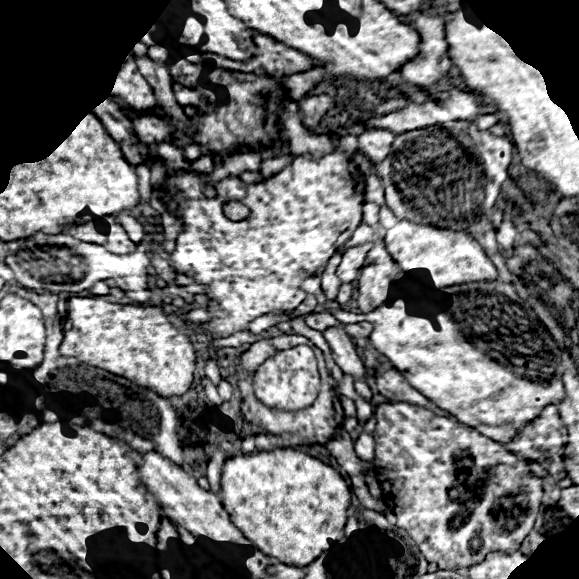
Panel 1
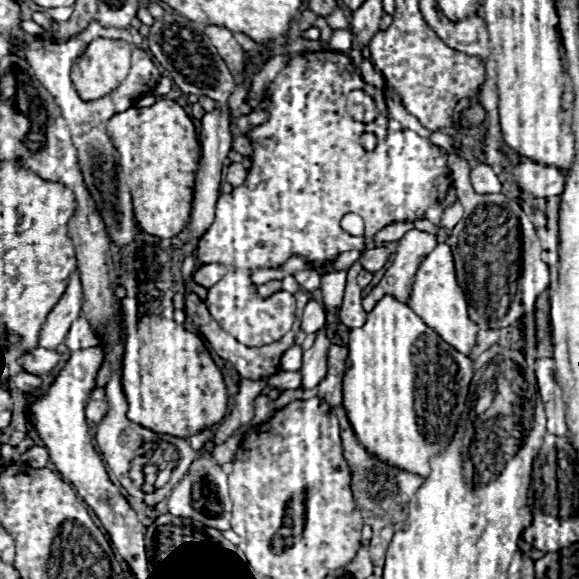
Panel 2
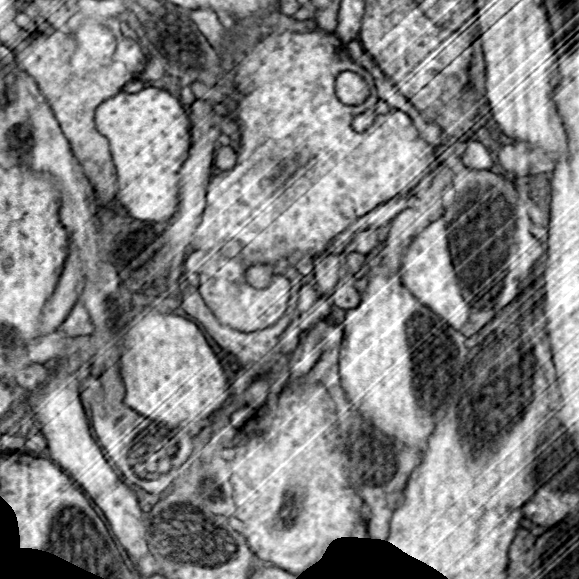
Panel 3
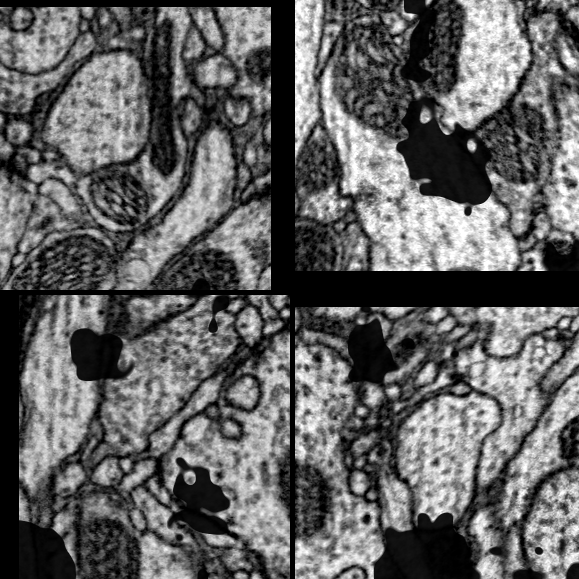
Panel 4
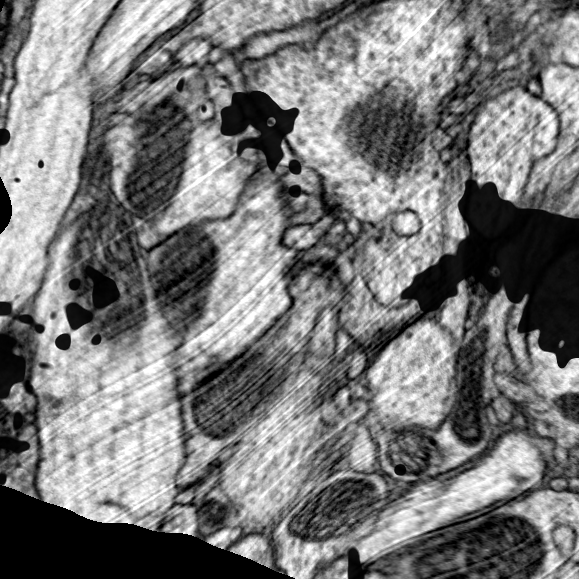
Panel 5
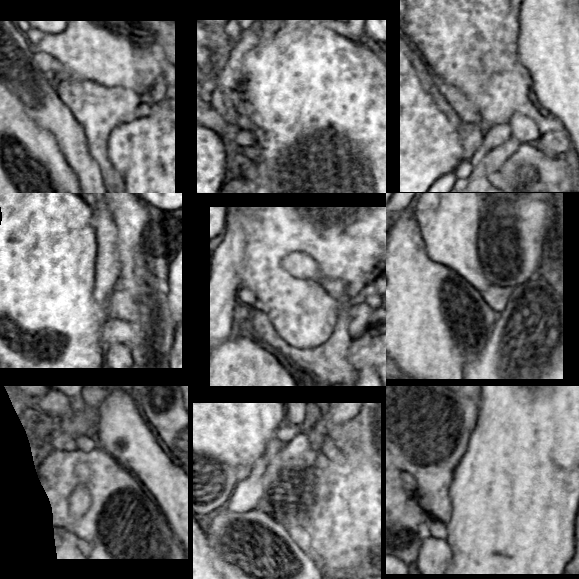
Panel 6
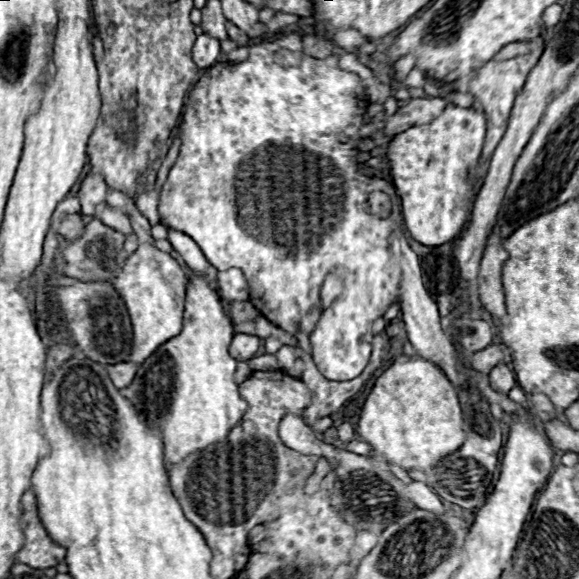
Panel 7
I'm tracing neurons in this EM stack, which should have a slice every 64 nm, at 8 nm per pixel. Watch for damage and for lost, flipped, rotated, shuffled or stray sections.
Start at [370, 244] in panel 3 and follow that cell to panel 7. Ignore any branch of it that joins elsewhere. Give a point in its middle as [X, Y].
[233, 287]

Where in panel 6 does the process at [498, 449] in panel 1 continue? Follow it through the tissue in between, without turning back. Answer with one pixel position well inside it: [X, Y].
[355, 511]

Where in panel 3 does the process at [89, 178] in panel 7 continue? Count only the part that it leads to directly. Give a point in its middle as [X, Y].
[476, 157]

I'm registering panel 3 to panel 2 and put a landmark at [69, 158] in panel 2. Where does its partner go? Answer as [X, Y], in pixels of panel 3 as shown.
[59, 147]

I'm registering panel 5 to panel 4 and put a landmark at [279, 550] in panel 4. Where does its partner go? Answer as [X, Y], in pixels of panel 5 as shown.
[345, 179]

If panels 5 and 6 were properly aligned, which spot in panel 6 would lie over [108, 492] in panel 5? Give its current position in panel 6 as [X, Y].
[505, 544]

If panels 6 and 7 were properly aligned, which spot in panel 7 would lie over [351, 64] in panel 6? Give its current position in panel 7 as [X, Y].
[240, 88]

